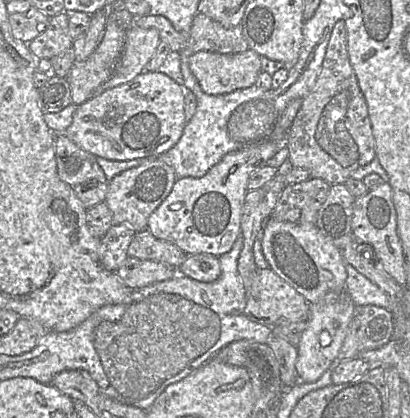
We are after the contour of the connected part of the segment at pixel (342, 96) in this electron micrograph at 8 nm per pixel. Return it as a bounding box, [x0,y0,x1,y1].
[286,19,376,185]

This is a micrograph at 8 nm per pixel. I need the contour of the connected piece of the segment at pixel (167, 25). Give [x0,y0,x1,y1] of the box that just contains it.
[132,12,249,54]

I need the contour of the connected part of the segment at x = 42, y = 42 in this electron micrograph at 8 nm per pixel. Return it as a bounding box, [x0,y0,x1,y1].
[28,11,72,59]

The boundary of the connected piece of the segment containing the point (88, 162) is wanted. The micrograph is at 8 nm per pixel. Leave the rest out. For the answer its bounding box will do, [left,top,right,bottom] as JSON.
[55,133,109,186]

